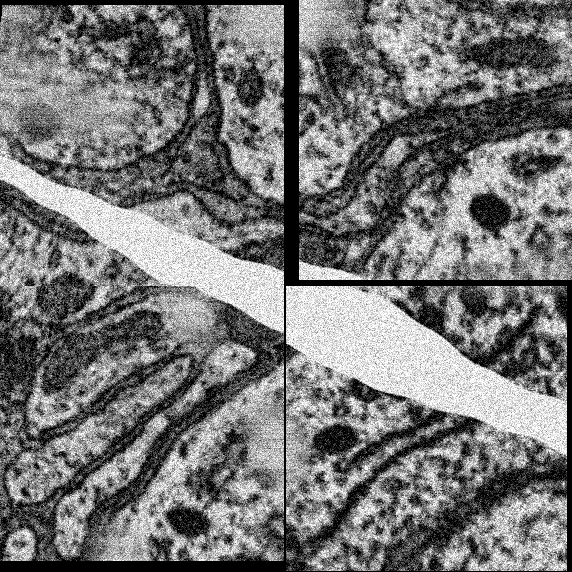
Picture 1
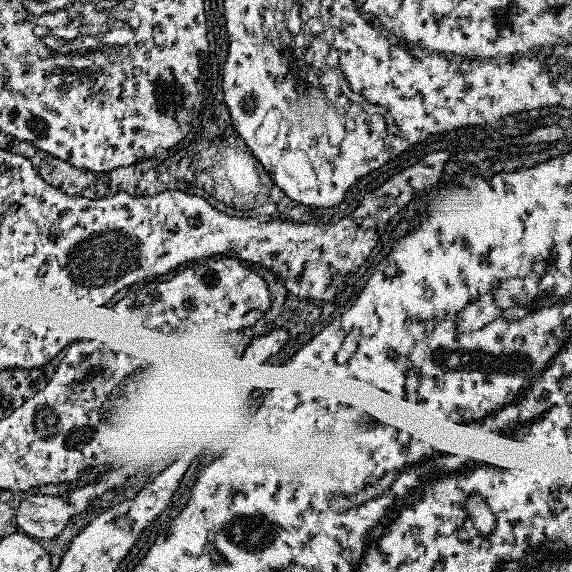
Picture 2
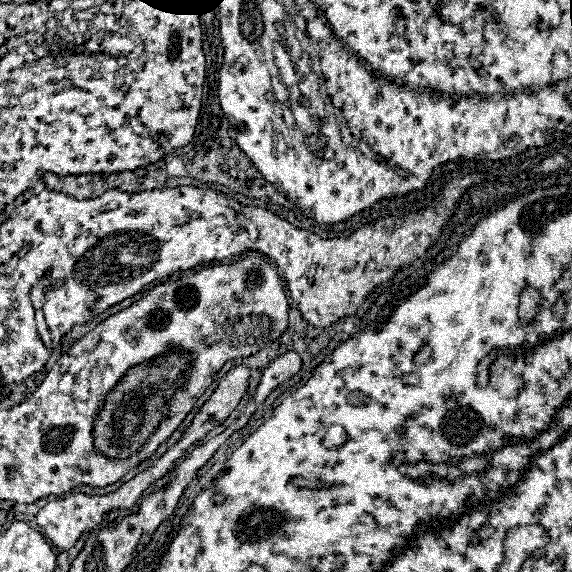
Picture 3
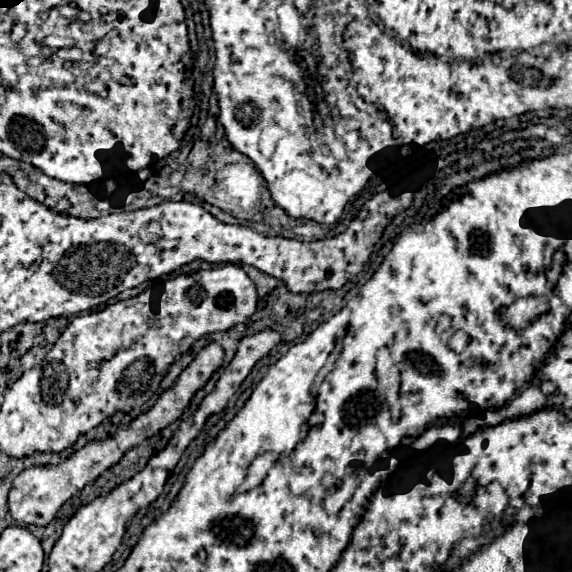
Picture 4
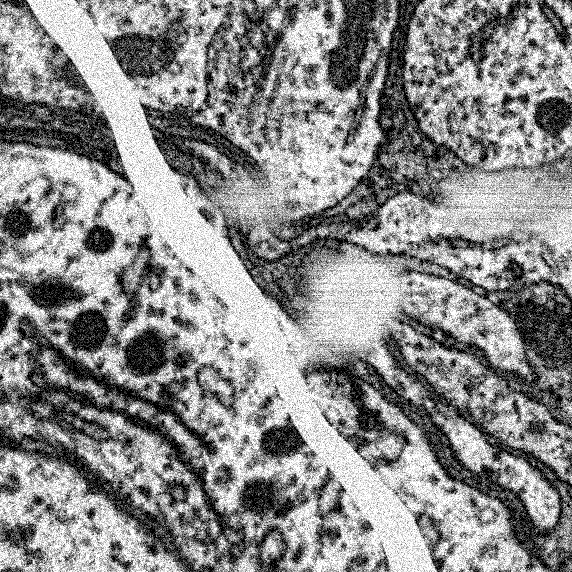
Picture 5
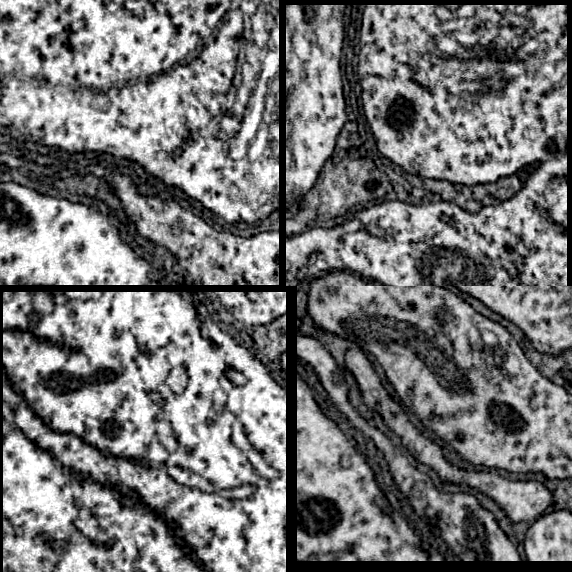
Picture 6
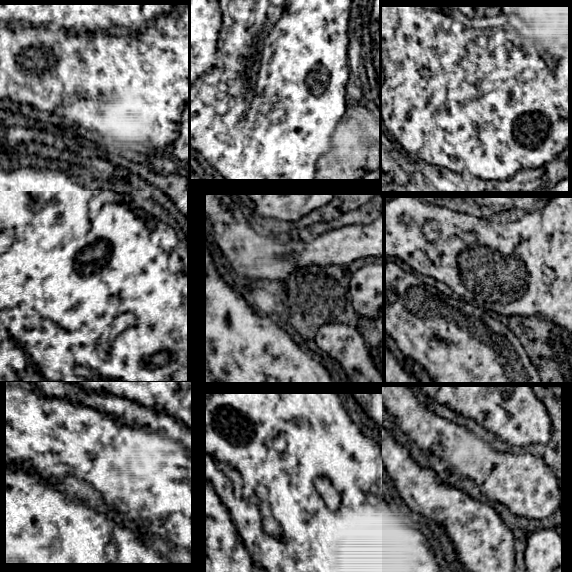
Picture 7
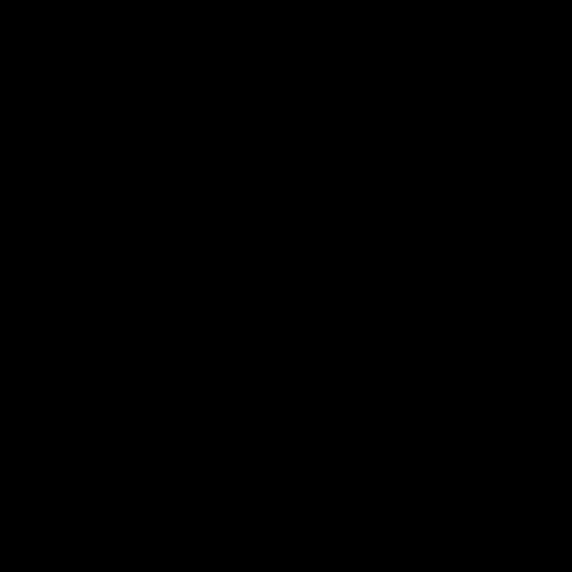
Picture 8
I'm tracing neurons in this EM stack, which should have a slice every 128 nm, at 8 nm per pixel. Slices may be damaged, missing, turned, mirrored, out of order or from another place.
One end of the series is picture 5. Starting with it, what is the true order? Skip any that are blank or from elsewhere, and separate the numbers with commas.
5, 1, 7, 4, 2, 6, 3

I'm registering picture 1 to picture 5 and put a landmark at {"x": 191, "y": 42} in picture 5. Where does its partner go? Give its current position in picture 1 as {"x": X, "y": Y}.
{"x": 410, "y": 32}

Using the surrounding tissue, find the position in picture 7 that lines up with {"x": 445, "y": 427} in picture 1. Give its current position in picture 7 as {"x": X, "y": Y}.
{"x": 116, "y": 397}

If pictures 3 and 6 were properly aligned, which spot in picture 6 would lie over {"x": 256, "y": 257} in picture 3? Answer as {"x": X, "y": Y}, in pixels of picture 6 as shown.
{"x": 319, "y": 271}

